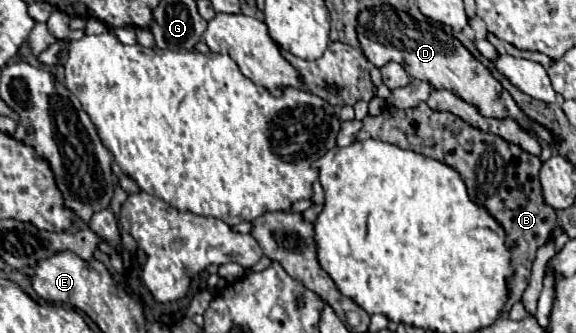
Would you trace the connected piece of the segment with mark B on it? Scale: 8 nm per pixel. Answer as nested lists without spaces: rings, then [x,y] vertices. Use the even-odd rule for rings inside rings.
[[[420,103],[418,107],[412,109],[384,107],[384,111],[378,117],[368,115],[362,123],[364,127],[358,134],[358,141],[372,137],[378,141],[392,143],[400,149],[412,149],[416,153],[422,153],[456,169],[468,187],[470,199],[486,207],[494,215],[494,219],[502,223],[508,235],[506,247],[512,253],[512,267],[514,267],[514,277],[508,283],[510,289],[510,299],[506,303],[508,313],[510,307],[522,299],[522,293],[528,287],[530,269],[536,259],[538,247],[546,243],[550,231],[558,225],[556,211],[544,201],[540,189],[540,175],[538,175],[542,165],[540,157],[524,153],[524,149],[512,145],[510,141],[504,141],[502,137],[484,133],[482,129],[468,125],[454,113],[432,111],[426,103]]]

